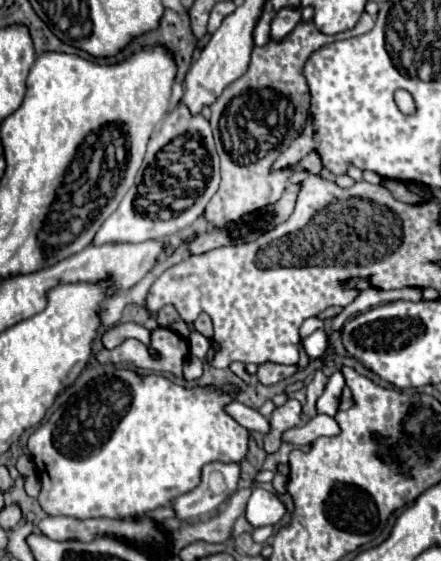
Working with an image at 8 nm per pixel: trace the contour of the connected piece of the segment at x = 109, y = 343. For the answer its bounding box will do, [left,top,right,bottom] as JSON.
[102,324,150,350]

